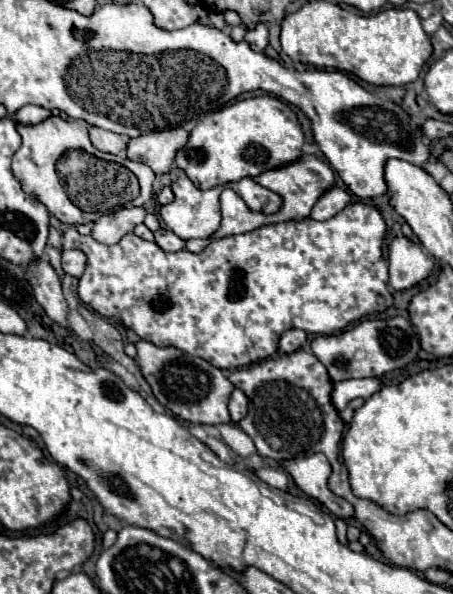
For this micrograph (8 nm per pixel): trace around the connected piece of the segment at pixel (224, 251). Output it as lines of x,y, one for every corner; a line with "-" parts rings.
354,202
350,206
346,206
344,210
340,210
336,216
332,216
330,220
318,222
312,218
306,218
302,222
280,222
280,224
264,224
252,232
246,234
238,234
238,236
230,236
230,238
220,238
220,240
212,240
206,250
202,254
190,254
188,250
180,250
176,254
166,254
164,250
158,248
156,242
146,242
142,238
138,238
136,234
126,234
118,244
106,246
96,242
92,236
82,236
76,232
76,228
68,228
64,232
64,248
76,248
82,250
88,256
88,264
84,274
80,276
80,284
78,284
78,296
84,304
88,304
90,308
94,308
98,314
120,322
122,326
134,330
142,340
152,342
154,346
174,346
180,348
188,354
194,354
198,358
204,358
206,362
210,362
216,368
222,370
232,370
232,368
240,368
240,366
248,366
254,362
260,362
262,358
268,358
276,352
278,348
278,338
282,336
282,332
290,330
290,328
300,328
308,334
320,334
320,336
328,336
328,334
336,334
340,330
344,330
348,324
358,322
370,314
376,312
384,312
386,308
392,306
394,298
388,290
388,264
382,256
382,240
386,234
386,224
380,216
380,212
374,206
366,206
362,202

